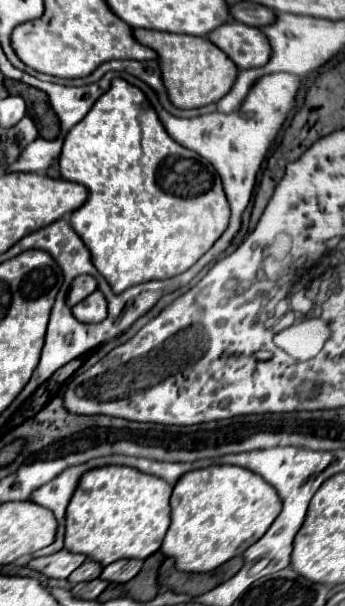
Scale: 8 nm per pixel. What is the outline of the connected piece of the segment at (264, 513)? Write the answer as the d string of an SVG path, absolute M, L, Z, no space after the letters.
M209 465L185 473L173 487L171 527L161 551L175 559L179 571L213 571L235 555L241 555L265 535L281 511L277 491L257 473L237 465Z

